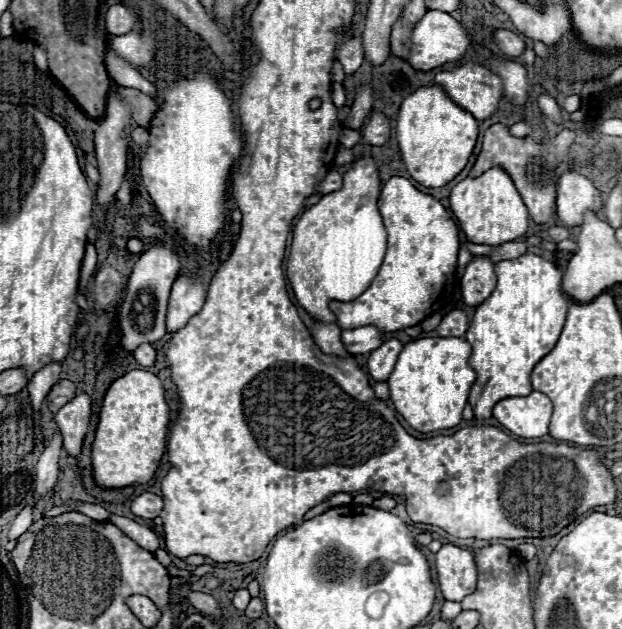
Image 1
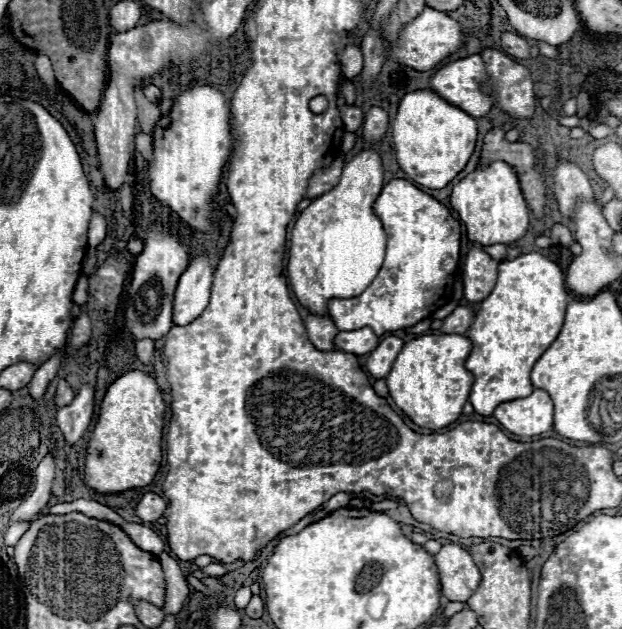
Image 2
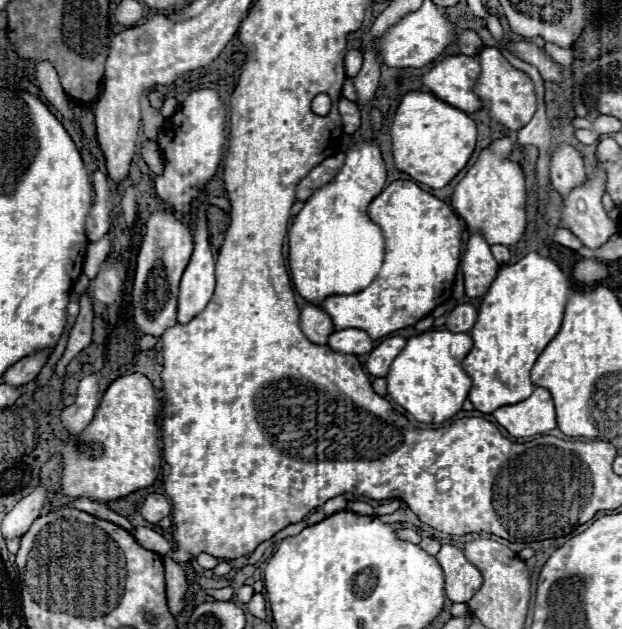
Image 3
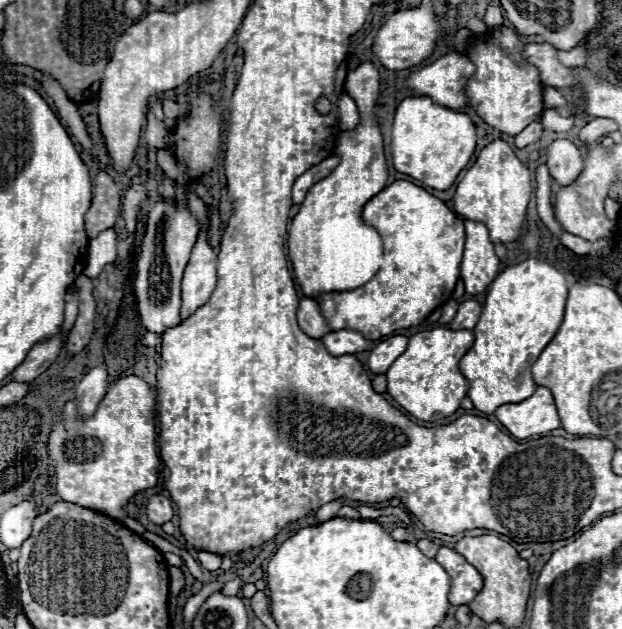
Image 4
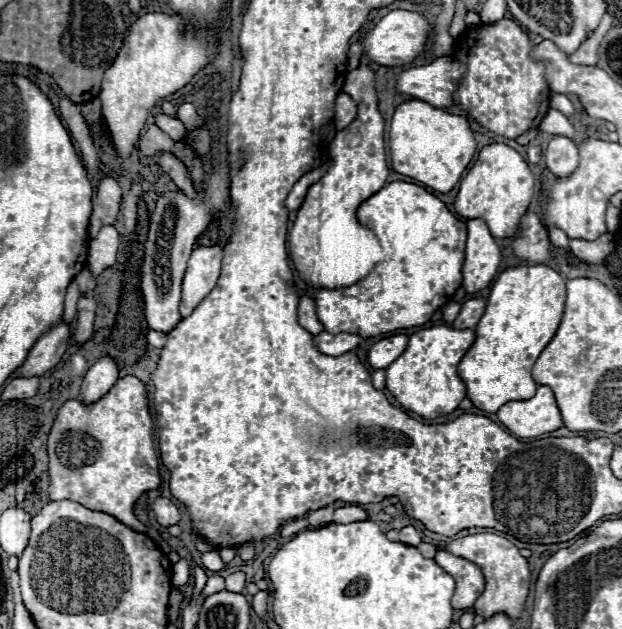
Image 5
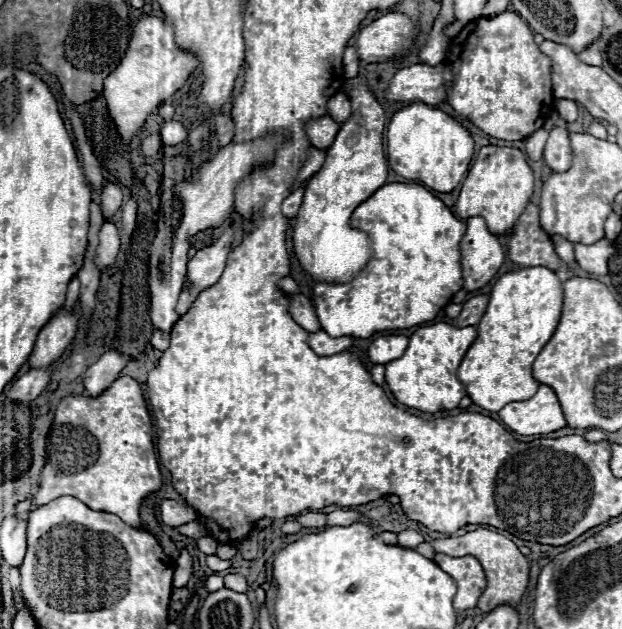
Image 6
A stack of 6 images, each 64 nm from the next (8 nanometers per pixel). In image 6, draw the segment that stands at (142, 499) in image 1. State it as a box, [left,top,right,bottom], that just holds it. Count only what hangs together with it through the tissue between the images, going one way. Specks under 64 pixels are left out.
[160,500,198,526]

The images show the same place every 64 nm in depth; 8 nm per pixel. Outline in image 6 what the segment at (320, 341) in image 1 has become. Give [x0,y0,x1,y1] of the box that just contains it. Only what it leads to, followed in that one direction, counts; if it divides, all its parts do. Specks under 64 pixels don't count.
[288,294,320,332]

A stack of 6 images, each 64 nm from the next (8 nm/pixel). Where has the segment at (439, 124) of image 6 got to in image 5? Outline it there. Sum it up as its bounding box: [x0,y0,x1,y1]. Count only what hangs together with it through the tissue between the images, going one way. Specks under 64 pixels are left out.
[390,100,476,192]

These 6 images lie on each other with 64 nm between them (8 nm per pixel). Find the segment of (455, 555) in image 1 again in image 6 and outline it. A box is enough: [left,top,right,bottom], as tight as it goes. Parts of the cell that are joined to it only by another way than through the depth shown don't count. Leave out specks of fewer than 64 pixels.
[434,554,486,610]

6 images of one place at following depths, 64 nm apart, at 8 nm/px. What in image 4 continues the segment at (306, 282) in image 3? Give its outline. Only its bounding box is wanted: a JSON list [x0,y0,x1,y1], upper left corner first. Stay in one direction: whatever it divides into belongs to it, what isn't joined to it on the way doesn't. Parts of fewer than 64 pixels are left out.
[288,62,388,298]

